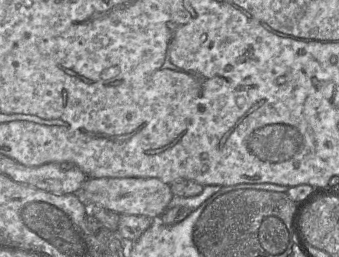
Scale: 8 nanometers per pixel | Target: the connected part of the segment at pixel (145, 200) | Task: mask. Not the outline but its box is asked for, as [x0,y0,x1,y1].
[77,178,174,218]

